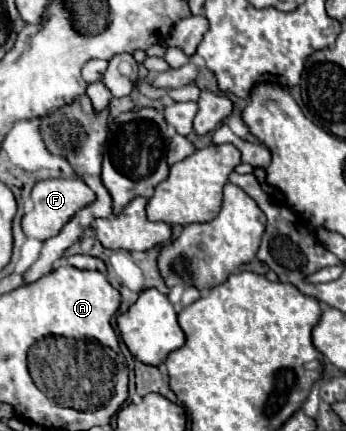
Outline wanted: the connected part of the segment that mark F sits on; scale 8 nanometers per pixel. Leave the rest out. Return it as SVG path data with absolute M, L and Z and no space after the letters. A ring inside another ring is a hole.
M57 178L57 180L43 180L37 182L33 192L31 192L31 200L33 200L33 210L29 214L23 216L23 232L27 238L35 238L35 240L47 240L53 238L61 232L61 228L73 218L75 212L79 212L83 206L89 206L91 202L95 202L95 192L81 180L81 178Z

